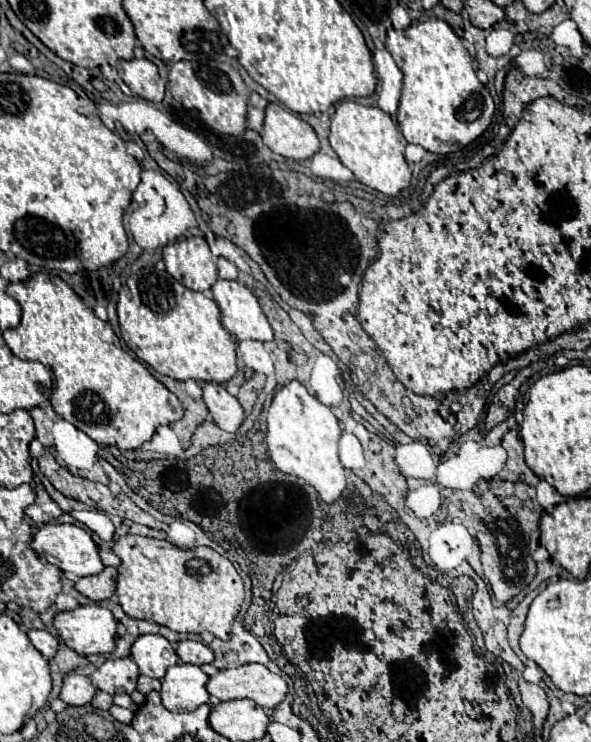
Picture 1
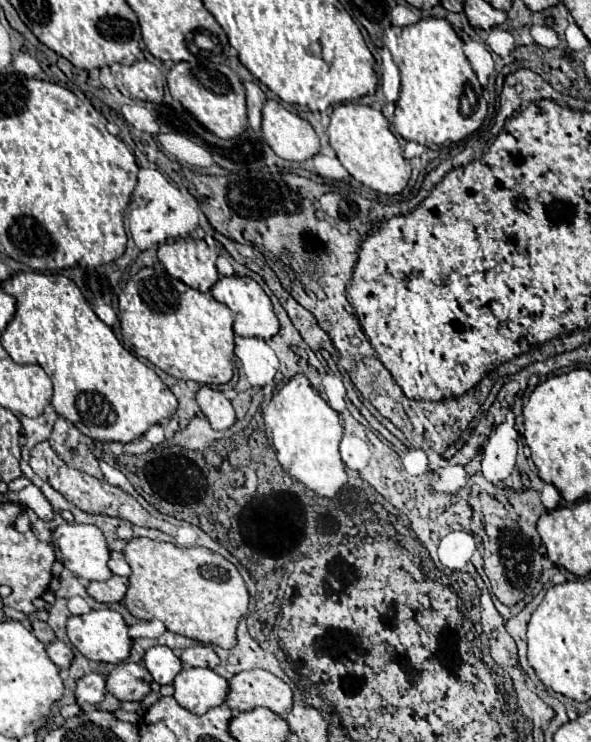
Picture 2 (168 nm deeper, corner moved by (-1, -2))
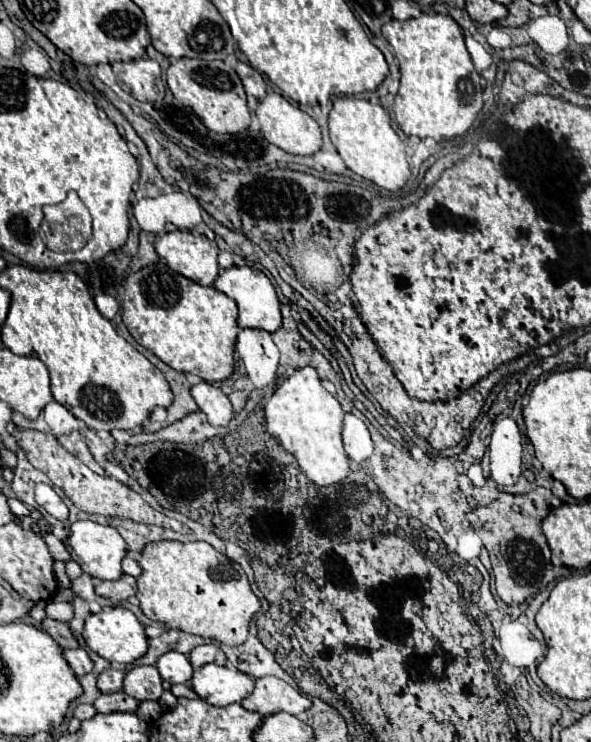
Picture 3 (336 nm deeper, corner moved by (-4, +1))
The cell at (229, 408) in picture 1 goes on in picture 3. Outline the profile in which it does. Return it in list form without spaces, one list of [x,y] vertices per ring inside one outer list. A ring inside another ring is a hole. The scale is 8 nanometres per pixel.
[[[200,381],[196,385],[192,385],[190,389],[198,409],[208,417],[210,425],[218,425],[218,427],[226,427],[230,423],[230,419],[234,417],[230,399],[214,385]]]

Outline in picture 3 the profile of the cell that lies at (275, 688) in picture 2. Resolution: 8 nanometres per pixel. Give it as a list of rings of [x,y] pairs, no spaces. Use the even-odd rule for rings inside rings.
[[[272,675],[256,679],[254,691],[242,701],[244,709],[256,711],[262,717],[274,715],[278,711],[284,711],[290,715],[300,715],[310,705],[312,705],[312,701],[304,693],[300,693],[286,681],[272,677]]]

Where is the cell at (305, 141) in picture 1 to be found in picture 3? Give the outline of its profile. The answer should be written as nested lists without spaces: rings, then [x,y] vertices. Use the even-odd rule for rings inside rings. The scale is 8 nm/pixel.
[[[268,93],[260,101],[260,105],[256,109],[256,117],[260,121],[262,137],[266,137],[266,141],[274,143],[276,147],[280,147],[286,153],[312,155],[316,151],[320,151],[320,147],[322,147],[322,135],[320,135],[318,123],[308,113],[300,111],[296,105],[292,105],[288,99],[284,99],[280,93]]]

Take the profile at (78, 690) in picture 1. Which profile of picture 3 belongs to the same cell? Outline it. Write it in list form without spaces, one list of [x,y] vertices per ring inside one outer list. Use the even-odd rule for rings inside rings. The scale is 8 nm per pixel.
[[[108,667],[108,669],[98,677],[98,689],[100,689],[102,693],[120,691],[120,689],[122,689],[122,669],[112,669],[112,667]]]

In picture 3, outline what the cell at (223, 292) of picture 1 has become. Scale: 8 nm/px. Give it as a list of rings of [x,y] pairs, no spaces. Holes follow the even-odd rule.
[[[248,265],[244,267],[230,267],[220,271],[218,279],[214,281],[214,287],[222,293],[226,293],[230,299],[236,301],[238,305],[238,325],[240,327],[254,327],[254,329],[264,329],[264,331],[276,331],[282,325],[282,315],[280,315],[280,301],[274,291],[274,285],[270,279]]]

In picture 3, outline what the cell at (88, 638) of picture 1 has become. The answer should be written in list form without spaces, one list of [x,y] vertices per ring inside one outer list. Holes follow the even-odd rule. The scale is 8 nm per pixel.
[[[108,607],[102,613],[90,615],[84,625],[84,639],[88,647],[104,657],[110,663],[130,665],[136,659],[140,659],[148,649],[148,637],[144,633],[144,625],[136,619],[136,615],[124,607]]]

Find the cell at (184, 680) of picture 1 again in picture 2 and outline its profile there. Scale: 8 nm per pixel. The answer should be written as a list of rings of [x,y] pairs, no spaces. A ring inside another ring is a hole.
[[[183,668],[175,676],[173,688],[175,688],[173,696],[175,696],[177,704],[187,708],[193,714],[205,714],[209,708],[221,706],[225,702],[225,696],[227,696],[227,680],[209,668]]]

